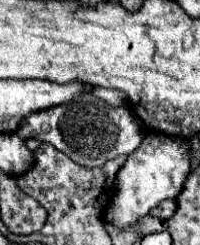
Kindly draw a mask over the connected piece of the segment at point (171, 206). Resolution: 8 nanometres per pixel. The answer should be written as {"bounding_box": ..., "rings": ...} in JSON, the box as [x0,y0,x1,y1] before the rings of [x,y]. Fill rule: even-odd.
{"bounding_box":[151,199,177,221],"rings":[[[167,199],[167,201],[163,201],[159,207],[155,207],[155,209],[151,211],[151,215],[157,217],[157,219],[161,219],[161,221],[169,221],[169,219],[173,217],[173,213],[175,213],[175,207],[177,207],[177,203],[171,201],[171,199]]]}

